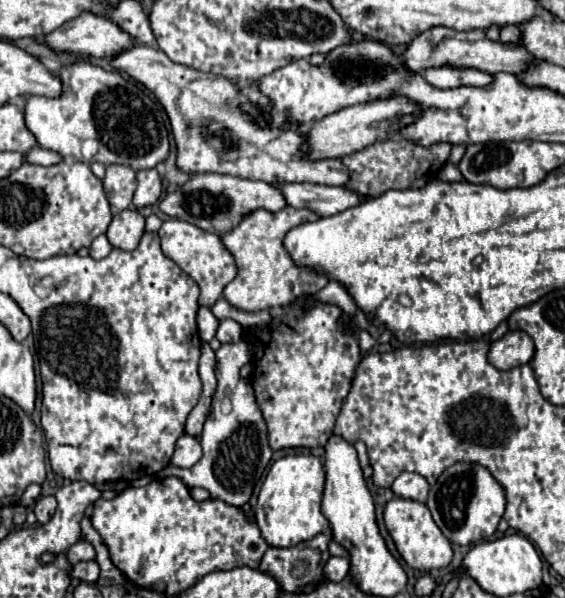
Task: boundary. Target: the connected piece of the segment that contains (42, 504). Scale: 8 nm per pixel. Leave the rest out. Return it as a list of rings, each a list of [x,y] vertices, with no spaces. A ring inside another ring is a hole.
[[[40,496],[36,500],[34,514],[36,514],[36,518],[38,518],[40,524],[46,524],[52,518],[54,510],[56,510],[56,498],[54,496]]]

